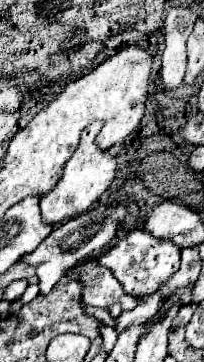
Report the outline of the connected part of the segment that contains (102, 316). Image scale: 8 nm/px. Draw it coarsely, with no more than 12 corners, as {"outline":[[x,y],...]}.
{"outline":[[80,304],[87,314],[114,327],[117,318],[111,317],[107,310],[96,310],[94,307]]}

